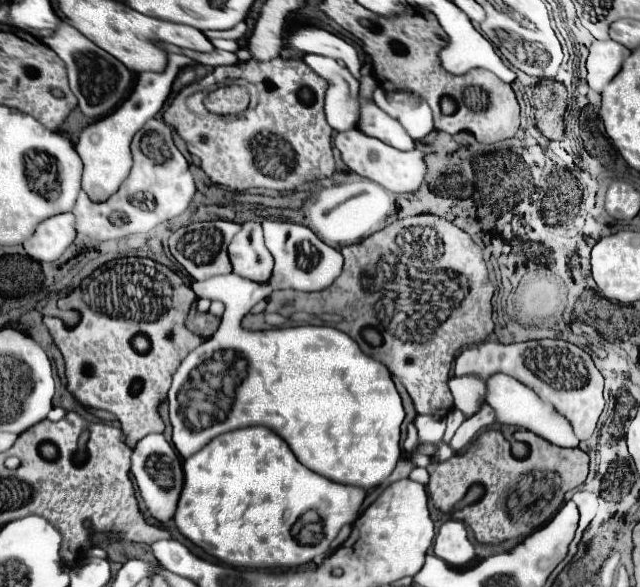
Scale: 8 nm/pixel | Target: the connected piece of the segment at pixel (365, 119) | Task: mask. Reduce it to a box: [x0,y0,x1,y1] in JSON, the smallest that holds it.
[358,97,414,151]

